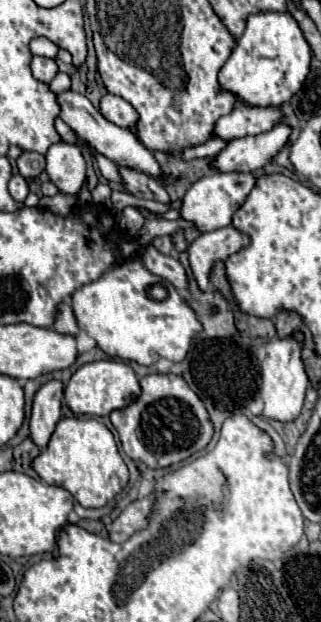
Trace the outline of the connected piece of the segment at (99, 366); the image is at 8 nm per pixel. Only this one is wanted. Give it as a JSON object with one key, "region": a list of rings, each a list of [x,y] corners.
{"region":[[[92,361],[84,363],[64,387],[64,401],[74,415],[94,415],[104,417],[114,409],[122,409],[130,401],[134,401],[140,393],[138,377],[134,371],[122,361]]]}

